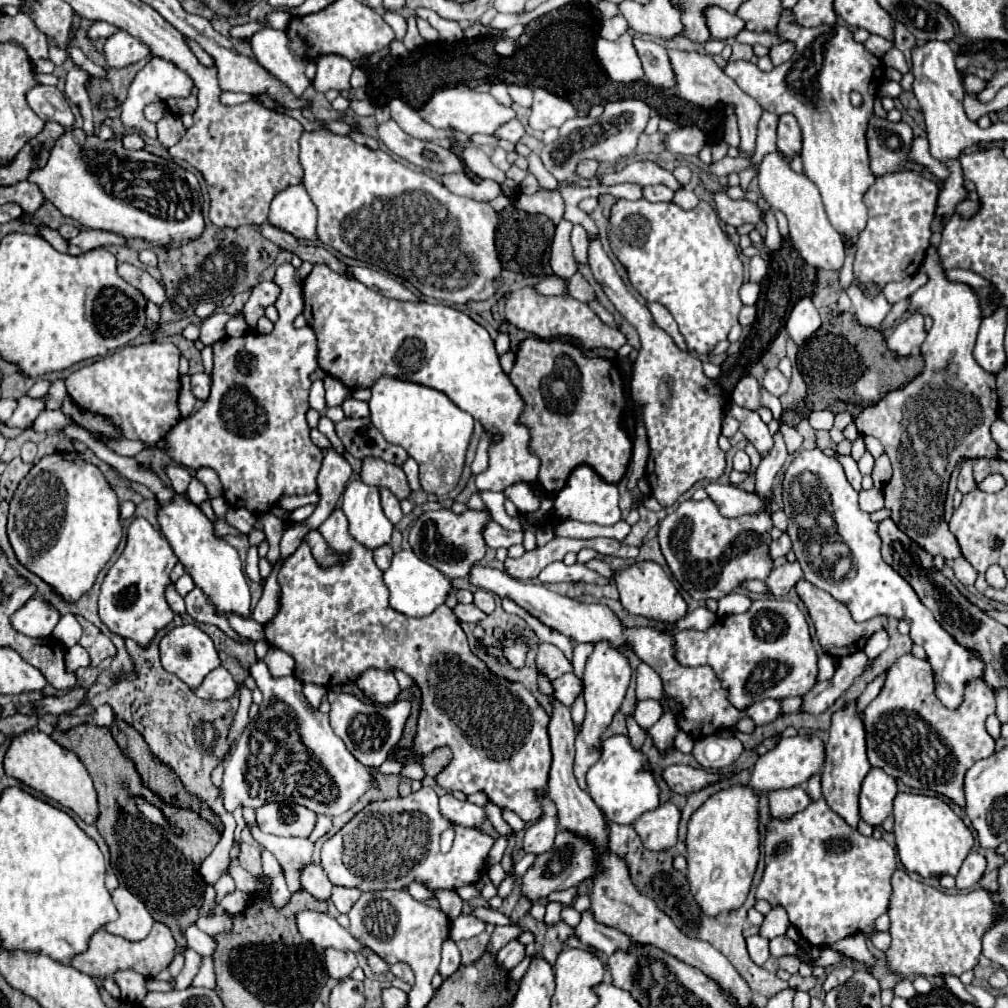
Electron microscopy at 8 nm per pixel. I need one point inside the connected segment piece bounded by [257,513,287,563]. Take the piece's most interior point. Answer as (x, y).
(273, 528)

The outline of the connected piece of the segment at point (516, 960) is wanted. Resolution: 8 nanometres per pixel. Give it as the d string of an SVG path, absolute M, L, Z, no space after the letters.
M511 941L511 943L507 943L507 945L497 953L495 963L497 963L501 969L511 971L511 969L515 969L515 967L523 961L523 957L525 957L525 947L523 947L519 941Z

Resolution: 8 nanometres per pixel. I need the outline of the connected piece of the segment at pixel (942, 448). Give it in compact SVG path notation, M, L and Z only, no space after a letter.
M933 245L927 249L921 271L929 277L929 281L911 295L909 309L915 309L919 313L927 313L933 317L933 327L925 343L921 345L921 353L925 357L925 369L921 371L921 375L917 375L913 381L909 381L901 389L889 391L875 405L865 407L855 417L855 425L859 433L877 437L885 449L885 455L891 459L893 477L883 487L885 507L891 509L891 519L899 525L899 529L903 529L915 543L923 545L923 549L927 549L931 555L939 553L945 559L957 559L961 555L959 543L955 535L949 531L947 521L943 519L947 483L949 483L953 469L963 459L997 457L995 441L991 439L989 427L999 415L999 395L997 395L995 375L985 371L973 359L973 347L975 347L975 339L977 339L981 319L983 319L979 295L975 293L971 285L955 283L945 277L947 271L939 259L939 249Z

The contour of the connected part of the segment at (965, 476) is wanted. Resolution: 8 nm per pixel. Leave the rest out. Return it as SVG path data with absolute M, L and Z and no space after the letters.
M965 461L965 465L961 467L961 473L959 473L959 485L957 489L967 495L969 491L973 491L977 487L975 479L973 479L973 461Z

